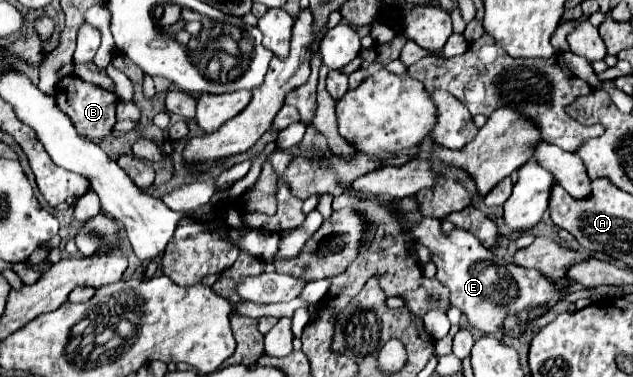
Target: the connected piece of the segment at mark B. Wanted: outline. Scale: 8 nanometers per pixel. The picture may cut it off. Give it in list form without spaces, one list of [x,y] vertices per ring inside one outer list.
[[[73,74],[71,76],[63,76],[59,82],[57,82],[57,106],[69,114],[75,130],[79,130],[81,136],[89,138],[89,140],[99,140],[99,138],[105,138],[111,134],[117,118],[115,118],[115,108],[117,108],[117,94],[113,92],[107,92],[95,84],[87,84],[83,82],[81,78],[75,78]]]

